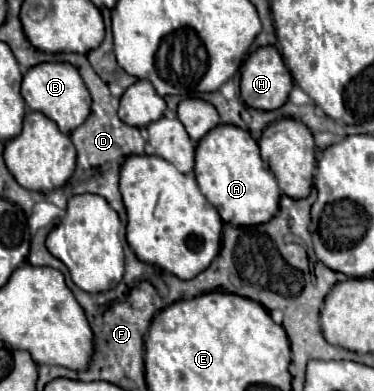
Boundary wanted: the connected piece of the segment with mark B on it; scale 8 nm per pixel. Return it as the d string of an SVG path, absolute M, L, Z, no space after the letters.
M43 62L29 68L21 82L21 96L31 110L43 112L49 120L53 120L63 134L71 134L79 124L85 122L91 110L91 96L79 72L69 62Z

